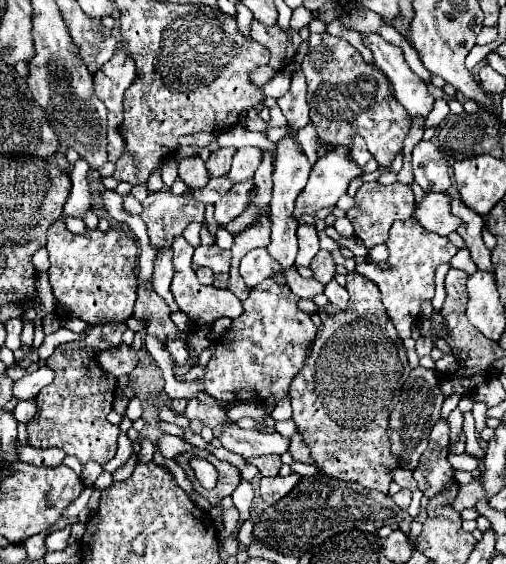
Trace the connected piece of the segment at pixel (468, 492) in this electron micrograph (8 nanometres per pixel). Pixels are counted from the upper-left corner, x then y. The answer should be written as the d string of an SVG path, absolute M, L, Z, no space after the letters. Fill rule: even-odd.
M472 479L470 483L460 485L460 493L458 493L458 497L456 497L456 501L454 501L452 505L454 505L456 511L472 509L472 507L476 507L476 503L478 503L480 499L484 499L484 497L486 497L486 493L484 493L484 489L482 489L482 483L476 481L476 479Z

